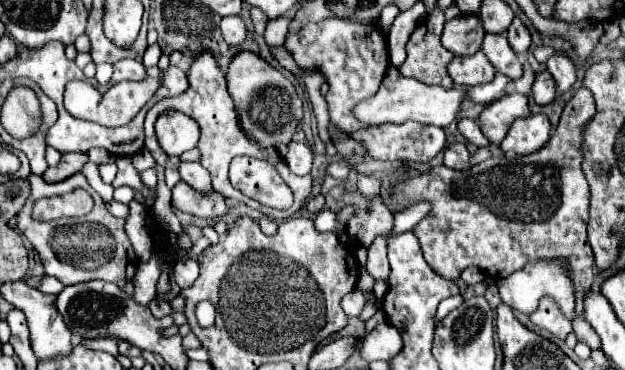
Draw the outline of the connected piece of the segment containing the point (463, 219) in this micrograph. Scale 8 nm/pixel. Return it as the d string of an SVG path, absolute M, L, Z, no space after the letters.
M581 87L565 105L557 131L549 143L537 153L523 157L487 159L469 171L453 171L445 165L431 167L415 179L399 183L393 189L397 209L415 201L431 201L433 211L427 219L413 227L423 249L425 261L445 279L457 281L469 265L479 267L491 277L507 277L535 259L553 259L561 255L569 259L575 279L575 317L573 333L591 349L599 349L601 341L595 329L583 317L585 295L595 279L593 251L587 241L589 219L589 187L581 171L581 131L595 115L591 91Z

